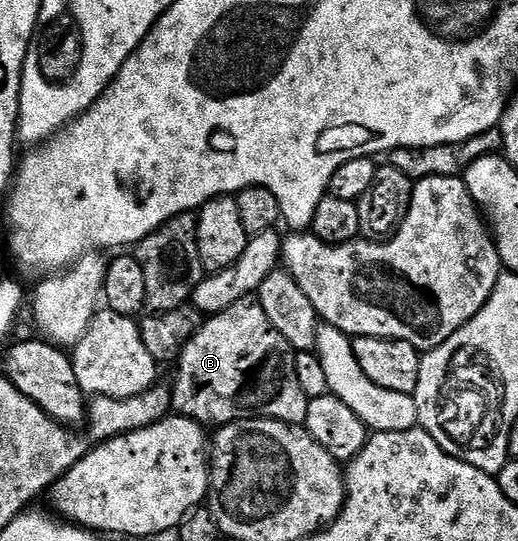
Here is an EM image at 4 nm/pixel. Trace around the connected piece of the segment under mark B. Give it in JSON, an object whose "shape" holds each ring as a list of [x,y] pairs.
{"shape":[[[253,297],[207,317],[178,357],[176,369],[172,406],[183,419],[199,424],[214,422],[219,427],[257,412],[277,422],[302,426],[308,416],[310,399],[297,379],[291,351]]]}

